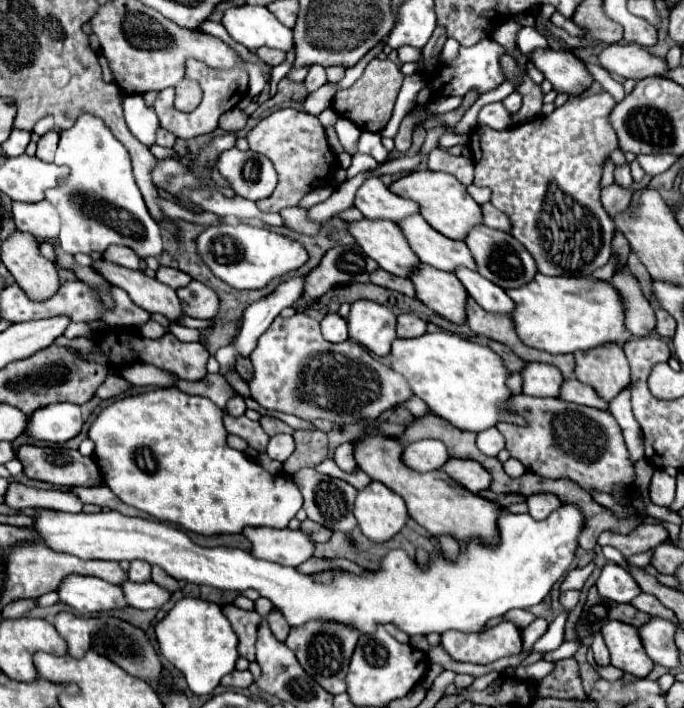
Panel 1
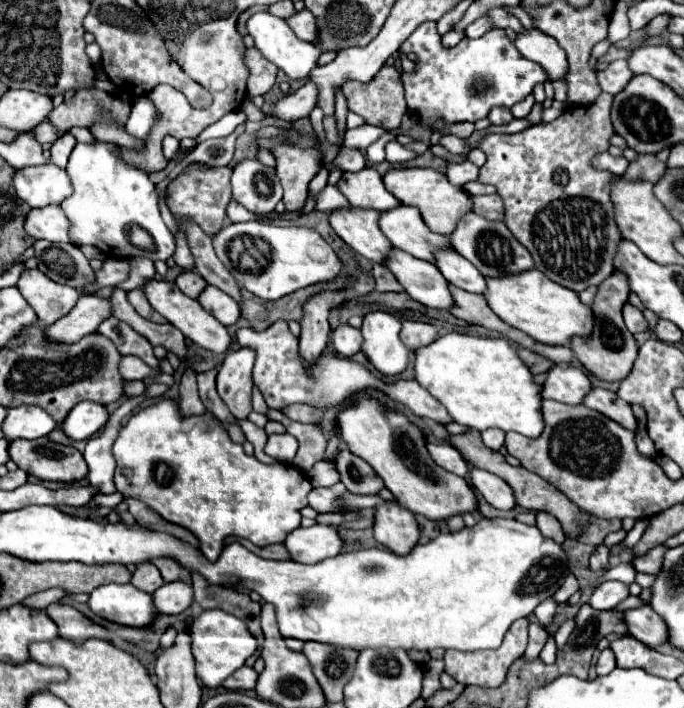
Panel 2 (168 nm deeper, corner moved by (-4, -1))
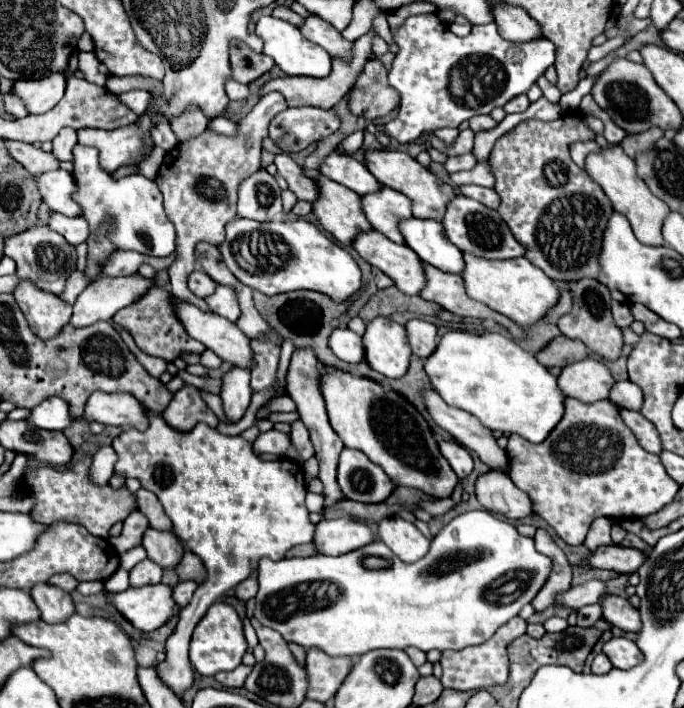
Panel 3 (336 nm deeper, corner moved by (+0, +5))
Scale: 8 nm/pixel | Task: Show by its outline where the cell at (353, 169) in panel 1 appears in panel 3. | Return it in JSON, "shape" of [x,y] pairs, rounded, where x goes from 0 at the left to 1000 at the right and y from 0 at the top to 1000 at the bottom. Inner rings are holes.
{"shape":[[[637,18],[613,20],[604,21],[604,24],[595,24],[595,27],[589,30],[589,35],[575,47],[575,58],[583,64],[583,75],[577,78],[575,95],[572,95],[572,100],[569,100],[569,120],[583,131],[586,143],[583,143],[580,165],[572,168],[569,177],[563,177],[563,188],[572,191],[572,194],[577,194],[583,202],[601,202],[601,199],[607,199],[607,196],[610,196],[615,188],[621,188],[621,185],[636,185],[636,182],[645,182],[645,179],[671,179],[674,171],[683,171],[683,168],[689,168],[692,162],[718,160],[724,151],[735,151],[744,140],[750,140],[750,137],[756,137],[756,134],[762,134],[762,131],[770,131],[770,126],[785,114],[785,109],[794,106],[797,97],[800,97],[803,92],[811,89],[811,64],[808,64],[803,55],[797,55],[797,52],[788,52],[788,55],[779,55],[779,58],[768,58],[768,61],[738,58],[738,55],[732,55],[732,49],[727,47],[724,32],[697,35],[697,38],[692,38],[689,49],[683,49],[683,52],[668,52],[665,47],[659,47],[659,44],[654,41],[654,35],[651,35],[648,30],[642,30],[642,24],[639,24]]]}

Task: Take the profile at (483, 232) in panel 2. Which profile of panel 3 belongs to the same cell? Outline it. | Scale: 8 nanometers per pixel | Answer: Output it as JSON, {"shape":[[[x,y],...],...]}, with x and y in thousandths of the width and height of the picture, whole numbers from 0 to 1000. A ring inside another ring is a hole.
{"shape":[[[665,275],[654,287],[654,298],[645,315],[651,321],[654,338],[674,355],[686,355],[712,366],[753,366],[768,360],[765,346],[756,343],[756,338],[732,309],[732,304],[724,295],[715,295],[694,281],[683,281],[680,275]]]}

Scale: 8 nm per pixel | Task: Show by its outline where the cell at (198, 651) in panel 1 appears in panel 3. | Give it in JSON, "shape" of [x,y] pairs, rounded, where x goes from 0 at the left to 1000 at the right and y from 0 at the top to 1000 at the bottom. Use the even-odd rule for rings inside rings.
{"shape":[[[317,849],[306,857],[306,863],[297,869],[297,874],[288,880],[279,914],[276,914],[276,931],[288,951],[294,953],[314,953],[320,948],[338,948],[352,936],[352,928],[361,919],[361,905],[355,897],[355,880],[341,860],[341,855]]]}

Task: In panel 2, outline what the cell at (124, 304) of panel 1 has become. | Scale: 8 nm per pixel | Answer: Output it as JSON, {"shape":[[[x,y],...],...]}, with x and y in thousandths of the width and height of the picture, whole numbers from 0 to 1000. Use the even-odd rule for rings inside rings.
{"shape":[[[206,408],[189,411],[189,414],[186,414],[186,422],[189,422],[189,428],[197,434],[197,439],[200,439],[206,448],[212,448],[212,451],[218,451],[218,453],[227,453],[227,456],[241,456],[241,451],[215,428],[215,422],[212,422],[212,417],[209,417]]]}

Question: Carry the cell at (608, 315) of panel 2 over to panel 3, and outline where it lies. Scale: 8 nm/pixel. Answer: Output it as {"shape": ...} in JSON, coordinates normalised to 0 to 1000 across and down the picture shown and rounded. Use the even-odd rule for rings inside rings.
{"shape":[[[870,394],[829,397],[829,400],[823,400],[823,405],[832,408],[832,414],[838,419],[838,436],[814,453],[814,462],[820,465],[820,470],[832,479],[852,482],[867,499],[876,499],[879,504],[885,504],[890,510],[902,507],[908,499],[908,490],[911,490],[911,473],[908,473],[908,465],[896,456],[893,417],[887,414],[887,405],[876,403],[876,397],[870,397]]]}

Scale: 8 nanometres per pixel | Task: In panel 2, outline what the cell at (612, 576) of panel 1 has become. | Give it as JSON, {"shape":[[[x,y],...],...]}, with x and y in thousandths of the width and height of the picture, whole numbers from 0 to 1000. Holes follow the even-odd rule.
{"shape":[[[885,821],[879,823],[864,846],[861,846],[861,855],[882,863],[882,860],[896,860],[902,857],[911,846],[917,846],[923,838],[920,838],[920,826],[908,823],[908,821]]]}

